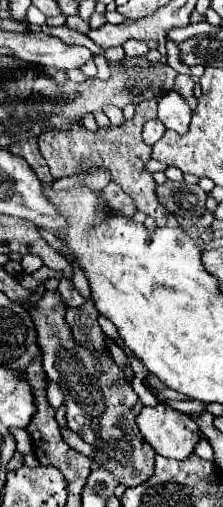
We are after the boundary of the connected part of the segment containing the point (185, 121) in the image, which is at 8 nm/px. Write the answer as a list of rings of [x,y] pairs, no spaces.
[[[170,91],[160,99],[158,119],[166,125],[166,129],[174,129],[176,133],[182,135],[188,131],[190,117],[192,117],[192,109],[188,107],[186,99],[180,93]]]

